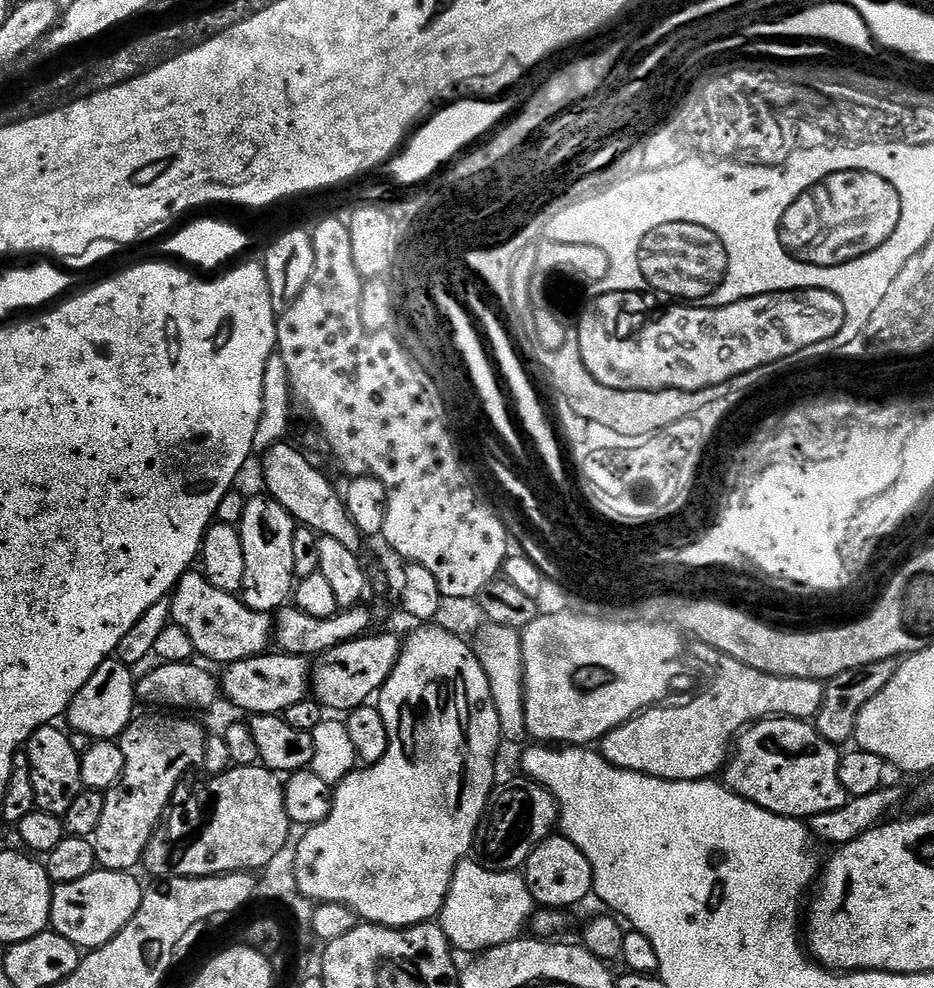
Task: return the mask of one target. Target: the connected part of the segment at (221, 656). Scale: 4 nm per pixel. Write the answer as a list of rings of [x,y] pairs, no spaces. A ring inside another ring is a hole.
[[[189,570],[176,583],[170,596],[171,623],[182,626],[194,642],[196,656],[205,656],[216,664],[227,666],[251,656],[263,656],[274,640],[274,620],[269,613],[252,612],[239,595],[218,590],[200,570]]]

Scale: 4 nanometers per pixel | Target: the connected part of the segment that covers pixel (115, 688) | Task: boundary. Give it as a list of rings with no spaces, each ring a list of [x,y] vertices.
[[[110,658],[90,674],[90,682],[78,690],[66,713],[67,727],[72,732],[86,734],[91,740],[116,740],[124,735],[138,708],[133,669],[121,660]]]

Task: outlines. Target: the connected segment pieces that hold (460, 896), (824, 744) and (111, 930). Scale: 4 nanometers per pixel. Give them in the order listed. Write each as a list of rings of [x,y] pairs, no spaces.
[[[469,858],[461,862],[451,880],[438,923],[455,951],[479,954],[517,939],[531,921],[536,903],[521,873],[486,869]]]
[[[769,718],[751,725],[735,741],[734,751],[722,772],[722,780],[732,792],[762,806],[762,810],[770,810],[779,816],[811,818],[830,810],[838,810],[838,806],[850,798],[842,782],[838,782],[840,757],[837,745],[822,738],[815,723],[791,718]]]
[[[97,870],[86,874],[86,878],[78,878],[78,882],[55,885],[52,890],[51,931],[81,950],[106,946],[106,942],[113,940],[126,922],[138,914],[138,906],[142,906],[145,885],[139,884],[132,875],[131,871]]]

